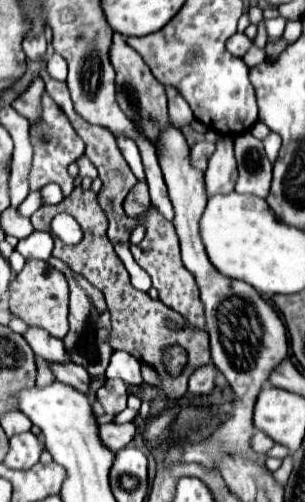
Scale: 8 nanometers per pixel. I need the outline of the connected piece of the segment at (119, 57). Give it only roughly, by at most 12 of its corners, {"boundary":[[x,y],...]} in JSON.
{"boundary":[[115,33],[109,59],[117,103],[141,131],[157,139],[167,119],[167,95]]}

